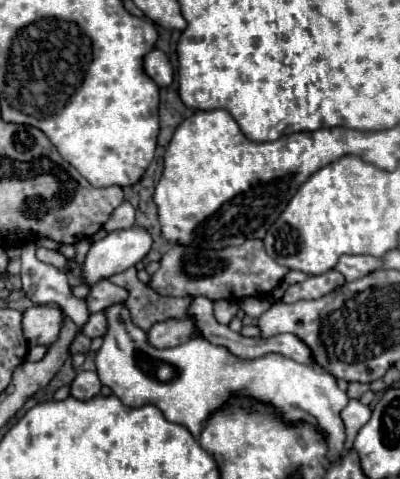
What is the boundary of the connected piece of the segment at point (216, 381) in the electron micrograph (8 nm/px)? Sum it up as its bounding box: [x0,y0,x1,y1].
[95,301,349,461]

